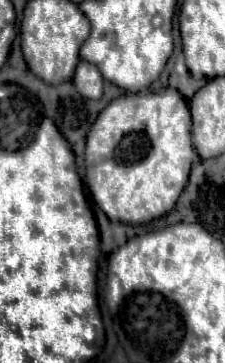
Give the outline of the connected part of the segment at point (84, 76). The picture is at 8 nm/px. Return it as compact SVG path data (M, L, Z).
M80 61L78 67L76 67L76 73L74 73L72 81L74 81L76 91L82 97L86 97L86 99L100 99L102 97L104 79L102 79L98 67L94 67L92 63Z

